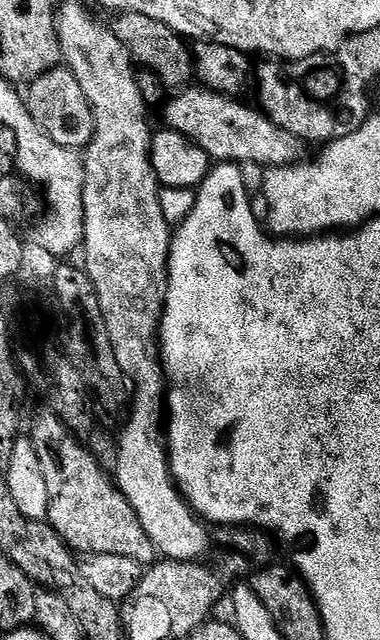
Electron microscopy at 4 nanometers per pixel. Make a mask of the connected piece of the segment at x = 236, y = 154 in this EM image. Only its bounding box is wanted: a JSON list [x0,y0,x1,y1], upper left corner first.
[164,86,306,170]

